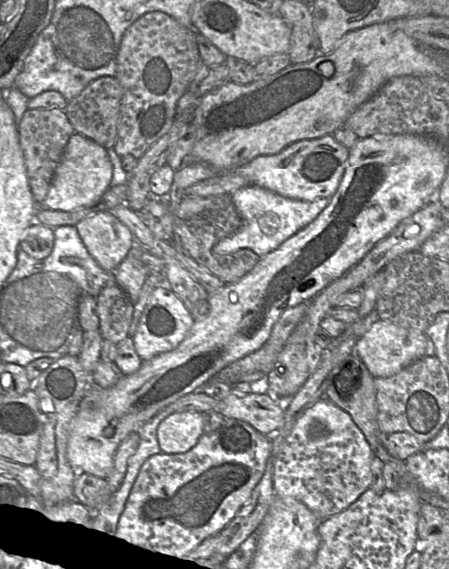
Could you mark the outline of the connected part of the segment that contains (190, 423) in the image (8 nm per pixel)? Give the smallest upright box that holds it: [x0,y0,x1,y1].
[157,412,204,454]

